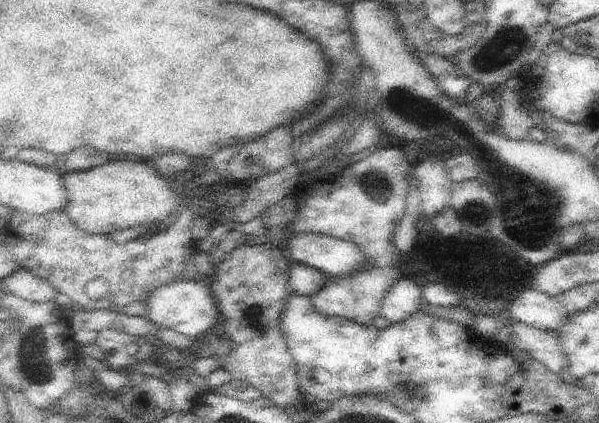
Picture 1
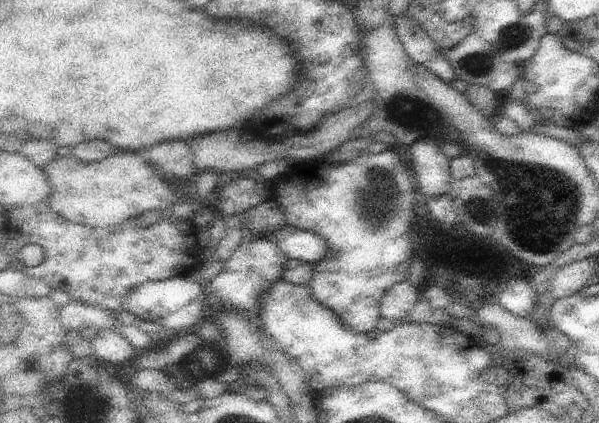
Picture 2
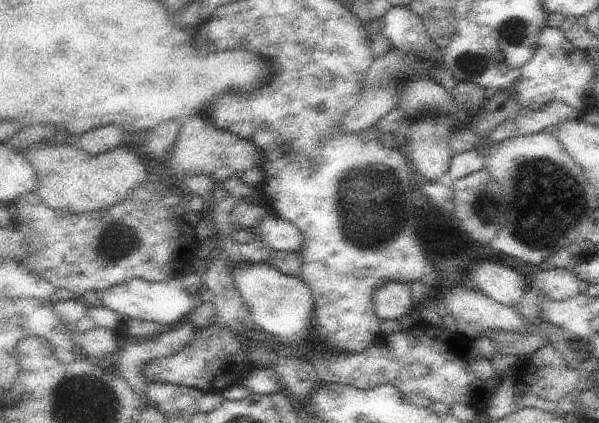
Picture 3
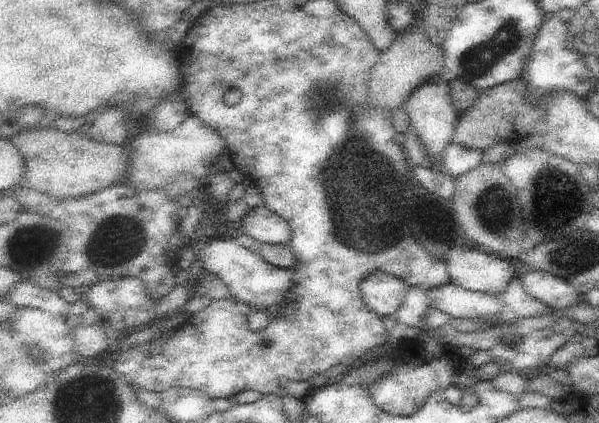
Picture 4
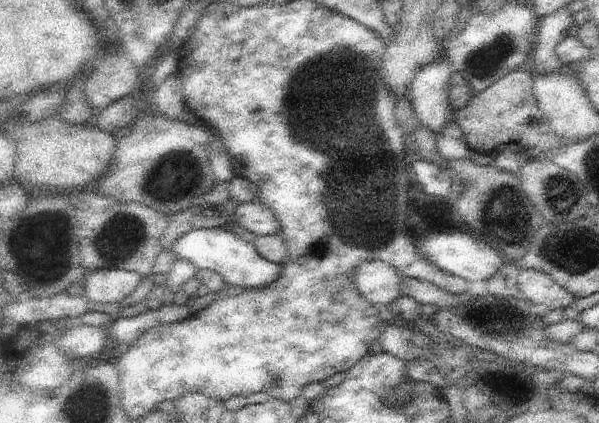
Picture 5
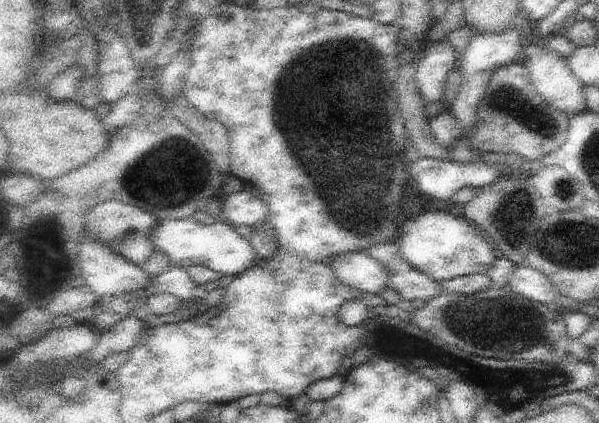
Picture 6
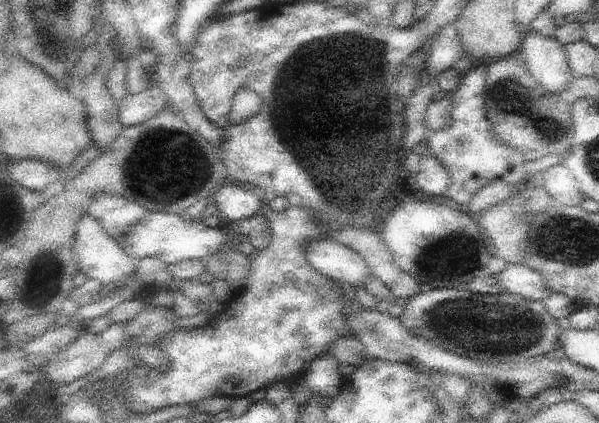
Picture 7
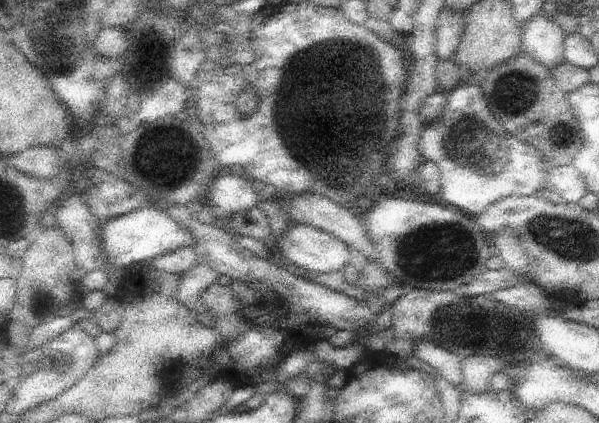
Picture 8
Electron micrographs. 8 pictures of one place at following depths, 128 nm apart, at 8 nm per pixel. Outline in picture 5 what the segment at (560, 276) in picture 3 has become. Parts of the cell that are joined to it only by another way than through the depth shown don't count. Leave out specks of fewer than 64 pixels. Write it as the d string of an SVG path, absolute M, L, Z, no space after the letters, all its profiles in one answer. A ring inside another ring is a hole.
M534 269L519 272L519 289L531 304L546 304L548 310L565 307L576 301L575 296L554 282L548 274Z

